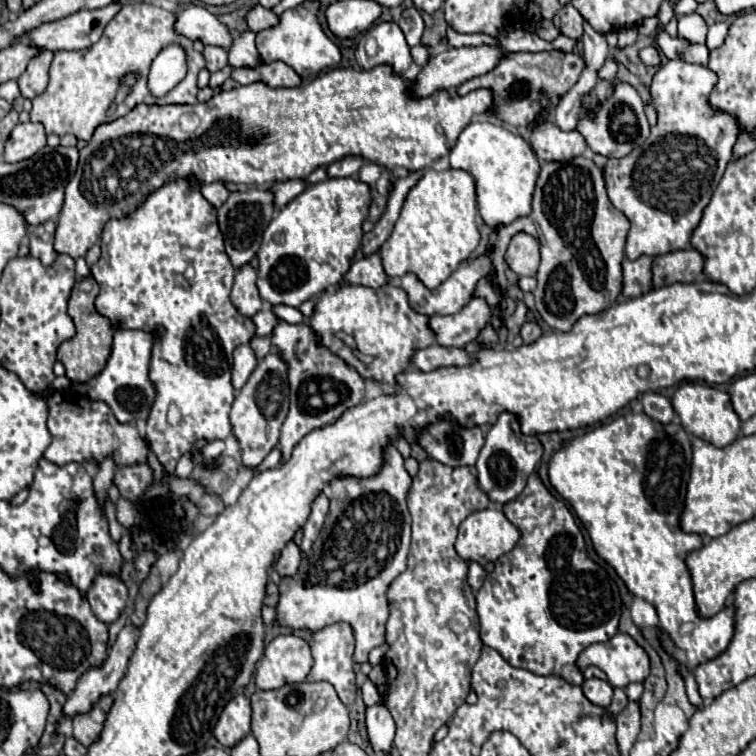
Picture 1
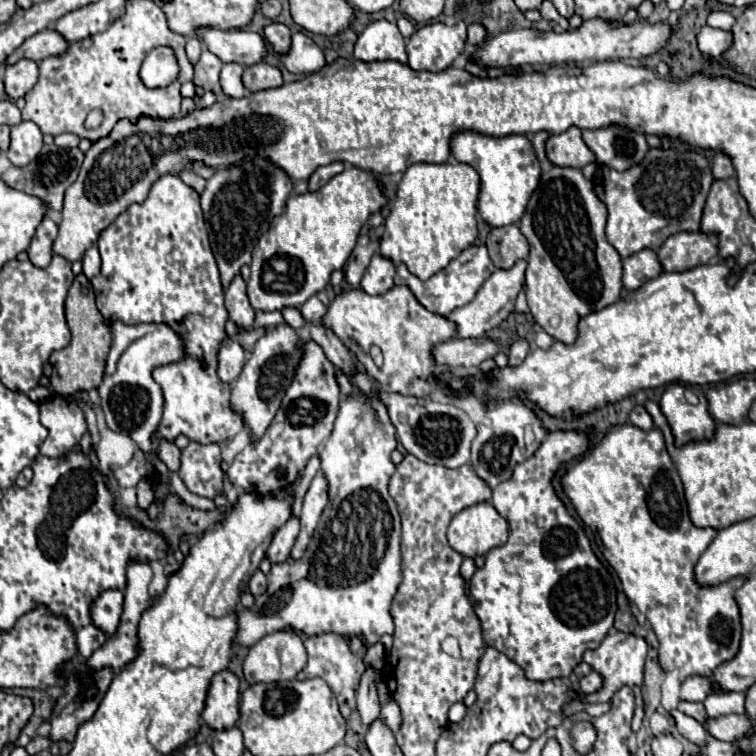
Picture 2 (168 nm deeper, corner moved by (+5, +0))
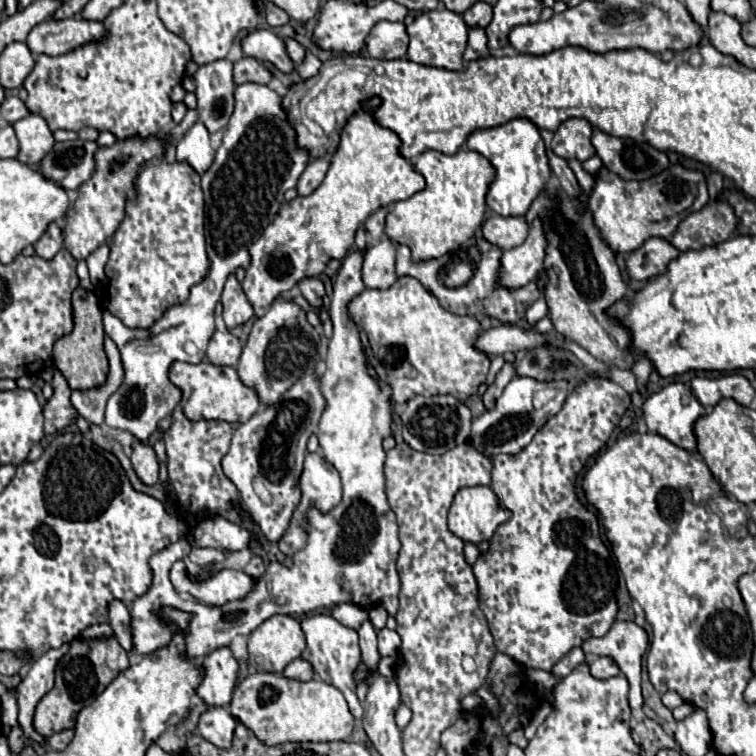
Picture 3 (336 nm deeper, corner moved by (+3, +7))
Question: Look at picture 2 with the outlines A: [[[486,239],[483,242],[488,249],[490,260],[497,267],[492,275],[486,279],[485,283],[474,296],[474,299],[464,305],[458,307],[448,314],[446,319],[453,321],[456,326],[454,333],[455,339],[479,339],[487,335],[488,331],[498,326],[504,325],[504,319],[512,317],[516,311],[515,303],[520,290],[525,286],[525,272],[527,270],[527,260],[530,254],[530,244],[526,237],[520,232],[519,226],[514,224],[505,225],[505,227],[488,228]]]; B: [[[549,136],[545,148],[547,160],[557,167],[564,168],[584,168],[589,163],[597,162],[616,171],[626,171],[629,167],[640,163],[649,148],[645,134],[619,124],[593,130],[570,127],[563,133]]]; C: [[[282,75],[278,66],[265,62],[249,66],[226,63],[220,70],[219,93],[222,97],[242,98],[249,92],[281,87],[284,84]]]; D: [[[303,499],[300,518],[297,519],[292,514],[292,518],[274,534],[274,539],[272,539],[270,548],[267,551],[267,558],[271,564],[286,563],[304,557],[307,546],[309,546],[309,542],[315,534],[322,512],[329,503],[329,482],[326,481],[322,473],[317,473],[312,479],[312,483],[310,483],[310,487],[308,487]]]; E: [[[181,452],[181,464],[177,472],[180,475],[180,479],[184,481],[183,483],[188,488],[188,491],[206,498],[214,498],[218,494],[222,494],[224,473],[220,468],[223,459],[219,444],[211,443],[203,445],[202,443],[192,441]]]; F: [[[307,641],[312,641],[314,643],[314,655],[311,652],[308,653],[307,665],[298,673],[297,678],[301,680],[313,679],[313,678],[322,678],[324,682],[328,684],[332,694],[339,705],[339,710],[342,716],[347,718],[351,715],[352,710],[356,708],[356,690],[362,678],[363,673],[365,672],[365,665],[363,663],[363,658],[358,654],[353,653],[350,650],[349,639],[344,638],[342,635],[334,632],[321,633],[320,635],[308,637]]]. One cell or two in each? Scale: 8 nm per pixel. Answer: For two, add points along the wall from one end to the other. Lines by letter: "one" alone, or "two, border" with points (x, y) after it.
A: two, border (526, 260), (521, 259), (507, 269), (497, 268)
B: two, border (581, 130), (581, 139), (593, 153), (595, 161)
C: two, border (246, 66), (241, 75), (241, 83), (248, 92)
D: two, border (299, 519), (300, 526), (290, 552), (291, 559)
E: one
F: one

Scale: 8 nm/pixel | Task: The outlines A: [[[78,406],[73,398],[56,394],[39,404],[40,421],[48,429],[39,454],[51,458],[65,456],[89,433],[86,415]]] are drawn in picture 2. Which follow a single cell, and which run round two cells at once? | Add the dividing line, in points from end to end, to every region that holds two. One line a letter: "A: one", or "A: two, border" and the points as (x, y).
A: one

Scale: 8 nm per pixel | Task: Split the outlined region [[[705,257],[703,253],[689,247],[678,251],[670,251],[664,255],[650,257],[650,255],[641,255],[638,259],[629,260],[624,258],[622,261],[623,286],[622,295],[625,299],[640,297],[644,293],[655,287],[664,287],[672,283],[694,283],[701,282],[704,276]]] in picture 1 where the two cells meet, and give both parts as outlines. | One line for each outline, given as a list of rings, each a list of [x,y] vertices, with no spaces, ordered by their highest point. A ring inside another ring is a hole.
[[[692,246],[657,255],[652,264],[653,288],[678,282],[701,282],[705,279],[704,263],[703,253]]]
[[[641,255],[635,260],[623,259],[622,295],[625,299],[640,297],[653,288],[653,261],[654,257],[650,255]]]

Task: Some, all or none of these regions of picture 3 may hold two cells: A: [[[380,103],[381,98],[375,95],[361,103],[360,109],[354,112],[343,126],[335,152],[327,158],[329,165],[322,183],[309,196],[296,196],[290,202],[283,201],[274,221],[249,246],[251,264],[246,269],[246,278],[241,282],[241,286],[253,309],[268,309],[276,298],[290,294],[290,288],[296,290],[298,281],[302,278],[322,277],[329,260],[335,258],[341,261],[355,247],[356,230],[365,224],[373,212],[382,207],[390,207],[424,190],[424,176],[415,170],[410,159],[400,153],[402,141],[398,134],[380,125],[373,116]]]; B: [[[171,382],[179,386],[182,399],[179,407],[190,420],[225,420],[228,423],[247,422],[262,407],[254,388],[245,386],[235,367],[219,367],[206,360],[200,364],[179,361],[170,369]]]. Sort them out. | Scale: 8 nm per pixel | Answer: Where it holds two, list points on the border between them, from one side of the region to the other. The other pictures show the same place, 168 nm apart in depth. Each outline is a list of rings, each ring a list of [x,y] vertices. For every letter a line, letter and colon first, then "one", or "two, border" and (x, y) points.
A: one
B: one

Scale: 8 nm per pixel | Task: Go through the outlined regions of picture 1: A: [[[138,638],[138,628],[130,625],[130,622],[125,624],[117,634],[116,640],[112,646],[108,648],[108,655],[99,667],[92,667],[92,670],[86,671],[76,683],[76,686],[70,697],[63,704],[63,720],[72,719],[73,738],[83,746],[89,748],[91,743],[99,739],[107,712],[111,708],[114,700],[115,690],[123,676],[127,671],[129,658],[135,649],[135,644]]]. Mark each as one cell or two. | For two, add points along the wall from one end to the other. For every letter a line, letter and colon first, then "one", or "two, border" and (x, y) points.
A: two, border (113, 694), (103, 694), (88, 710), (75, 714), (71, 718)

